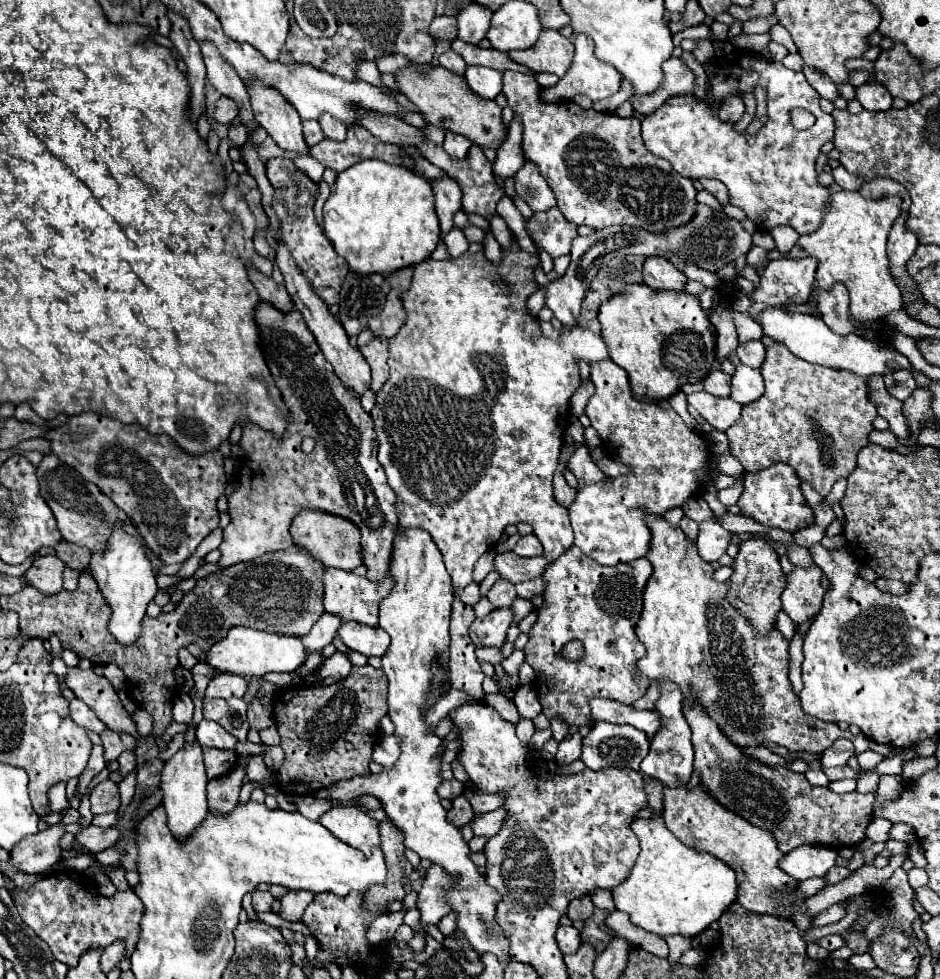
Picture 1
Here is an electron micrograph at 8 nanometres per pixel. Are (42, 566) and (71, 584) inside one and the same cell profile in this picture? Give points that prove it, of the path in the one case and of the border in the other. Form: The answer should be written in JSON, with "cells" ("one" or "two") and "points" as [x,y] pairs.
{"cells":"two","points":[[63,589],[62,574],[66,566]]}

